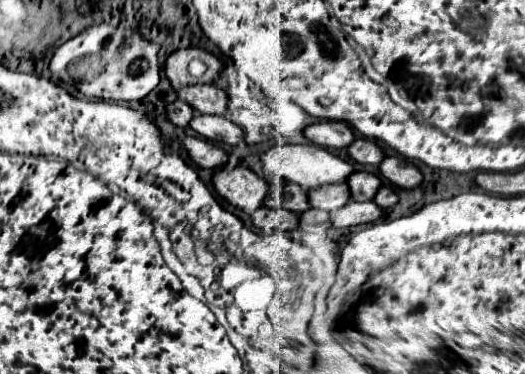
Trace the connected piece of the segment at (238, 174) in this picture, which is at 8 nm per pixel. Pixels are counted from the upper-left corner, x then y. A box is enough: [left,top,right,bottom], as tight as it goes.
[212,167,270,213]

